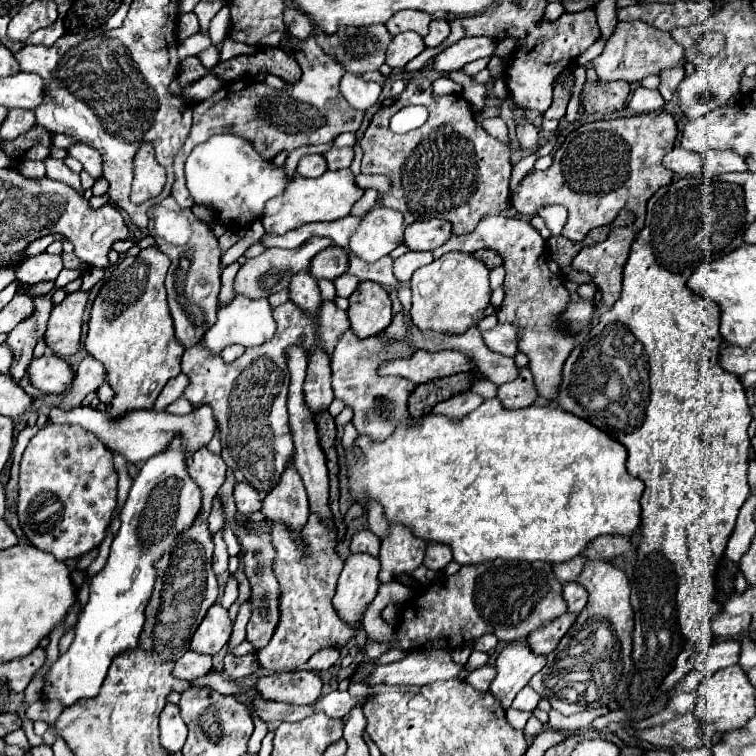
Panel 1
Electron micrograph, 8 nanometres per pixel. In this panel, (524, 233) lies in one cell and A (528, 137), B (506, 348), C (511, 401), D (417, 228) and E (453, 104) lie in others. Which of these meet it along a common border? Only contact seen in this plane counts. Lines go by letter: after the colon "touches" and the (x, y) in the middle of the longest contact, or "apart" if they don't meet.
A: apart
B: touches (516, 332)
C: touches (533, 380)
D: touches (443, 243)
E: touches (479, 222)

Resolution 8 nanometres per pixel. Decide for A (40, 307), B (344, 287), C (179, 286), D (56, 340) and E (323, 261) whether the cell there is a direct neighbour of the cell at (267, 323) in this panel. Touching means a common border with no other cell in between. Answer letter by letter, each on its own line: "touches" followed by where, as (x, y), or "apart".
A: apart
B: apart
C: touches (212, 325)
D: apart
E: apart

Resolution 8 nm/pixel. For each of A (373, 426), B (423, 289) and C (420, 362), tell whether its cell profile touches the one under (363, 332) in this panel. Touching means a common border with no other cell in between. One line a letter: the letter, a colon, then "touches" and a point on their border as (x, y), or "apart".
A: touches (362, 339)
B: apart
C: apart

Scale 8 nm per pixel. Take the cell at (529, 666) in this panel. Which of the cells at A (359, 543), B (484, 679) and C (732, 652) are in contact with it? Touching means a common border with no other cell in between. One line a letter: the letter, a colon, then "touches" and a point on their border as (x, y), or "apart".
A: apart
B: touches (493, 677)
C: apart

